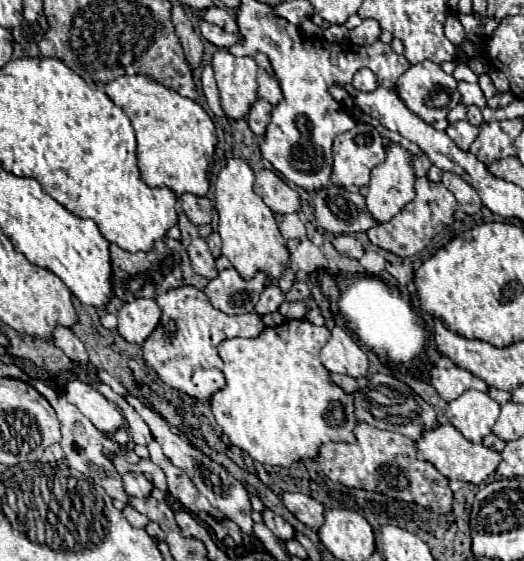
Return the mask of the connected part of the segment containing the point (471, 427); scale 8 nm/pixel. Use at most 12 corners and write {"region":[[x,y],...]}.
{"region":[[468,389],[446,417],[472,443],[482,443],[500,415],[488,393]]}

